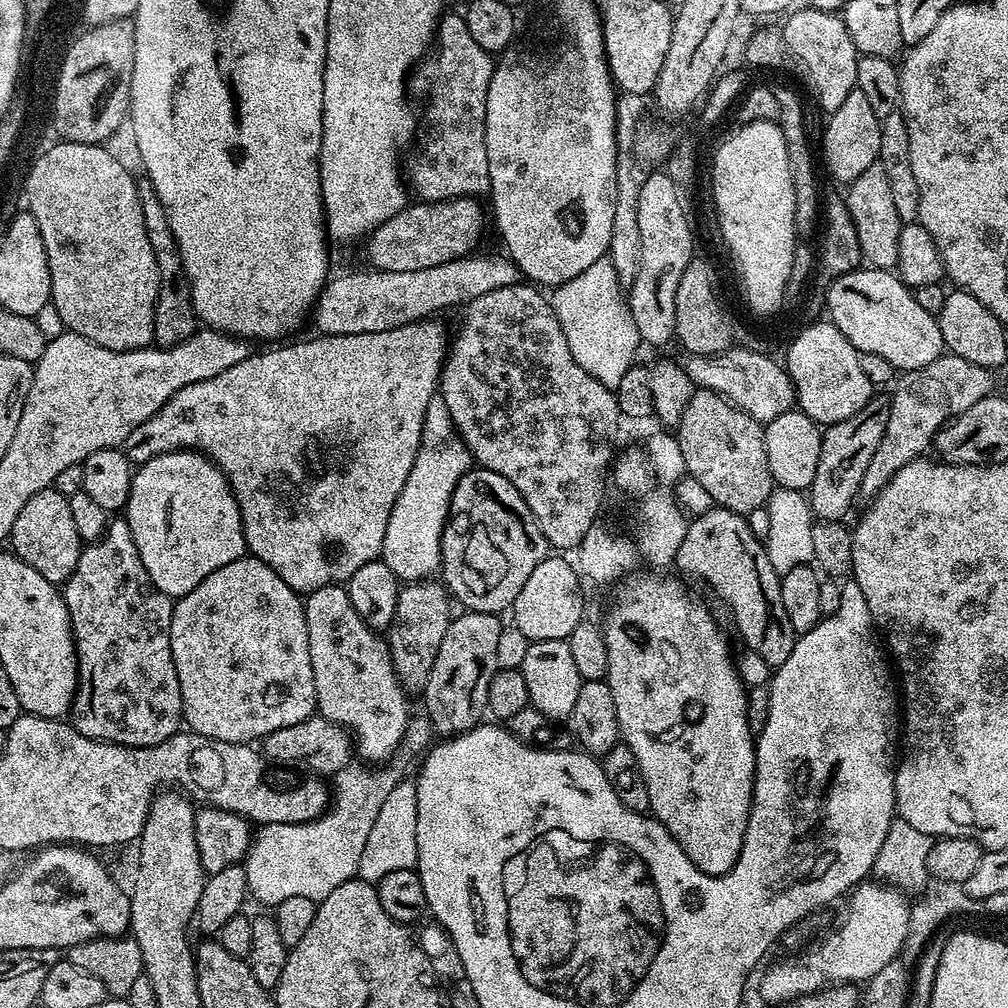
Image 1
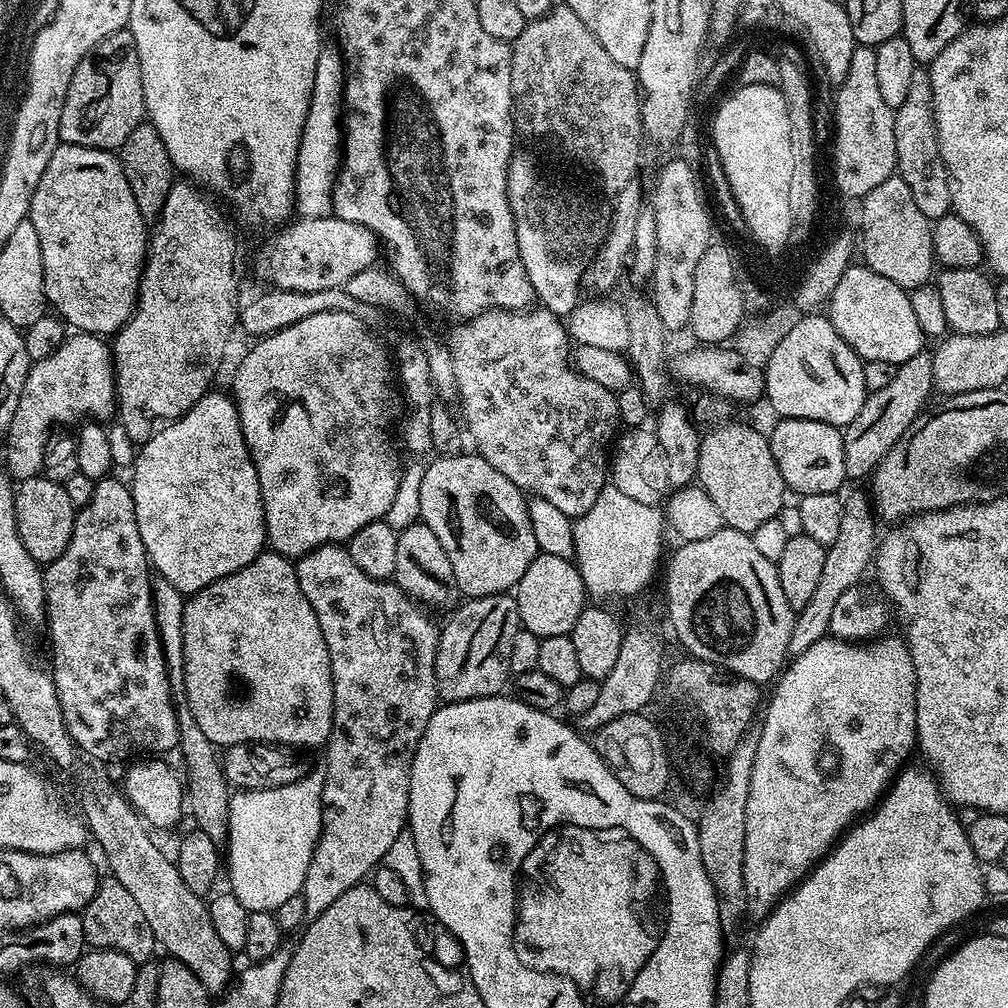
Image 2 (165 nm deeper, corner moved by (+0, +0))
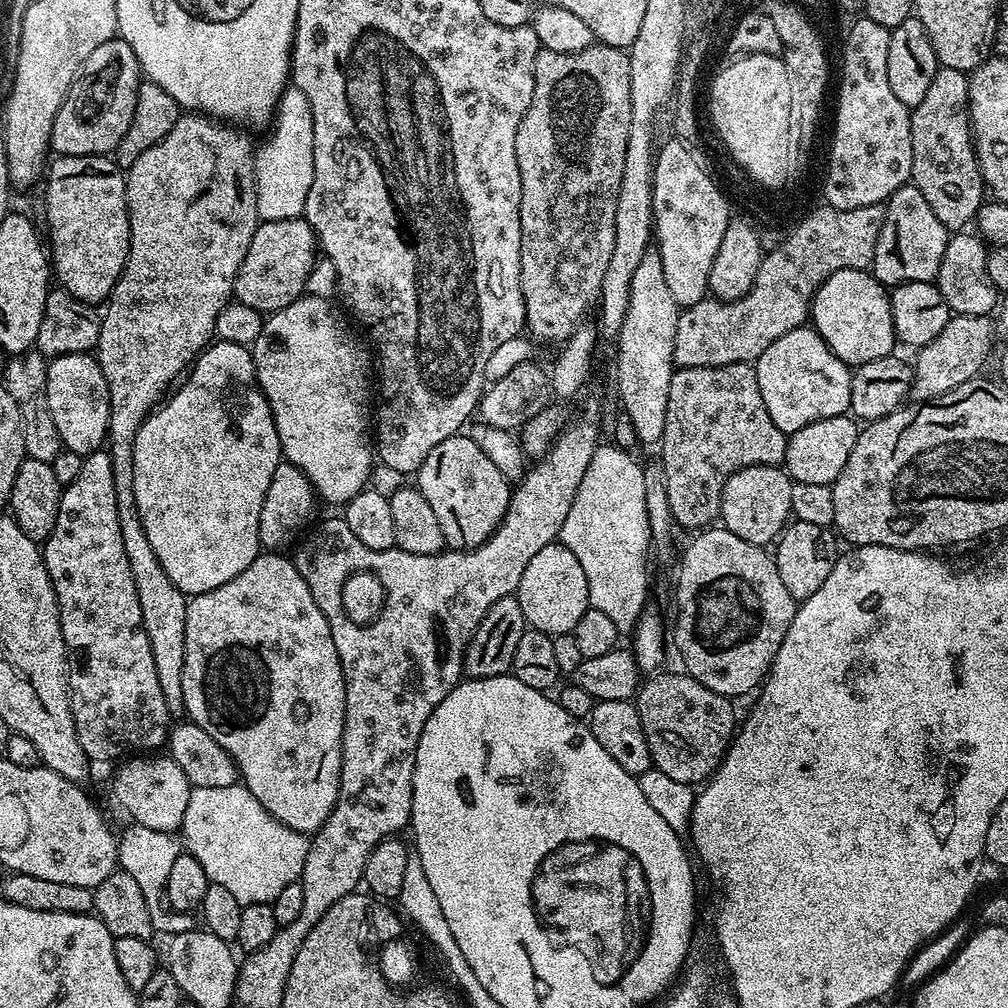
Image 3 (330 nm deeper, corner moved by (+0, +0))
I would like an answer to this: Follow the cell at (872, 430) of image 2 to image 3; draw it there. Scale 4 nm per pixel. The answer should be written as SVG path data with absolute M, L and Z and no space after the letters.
M949 315L942 332L915 353L910 393L913 401L932 400L981 375L980 367L987 362L988 351L992 348L992 332L994 336L994 324L990 321L988 316Z

